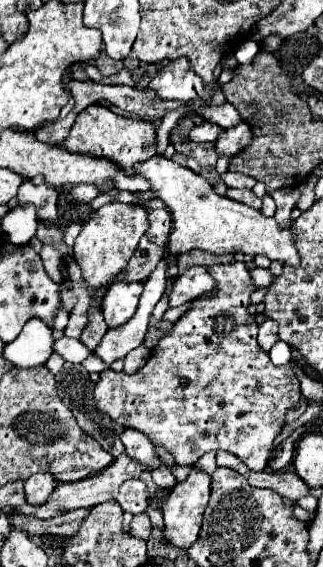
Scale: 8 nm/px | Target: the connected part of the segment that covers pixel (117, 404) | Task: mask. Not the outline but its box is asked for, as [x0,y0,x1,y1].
[95,263,301,471]

